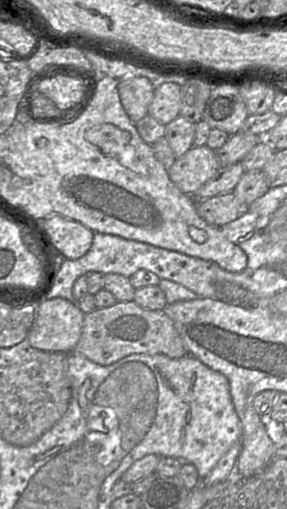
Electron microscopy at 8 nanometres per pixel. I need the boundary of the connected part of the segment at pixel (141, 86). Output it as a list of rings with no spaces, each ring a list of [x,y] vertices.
[[[146,76],[122,77],[118,92],[125,112],[136,124],[148,114],[155,87]]]

